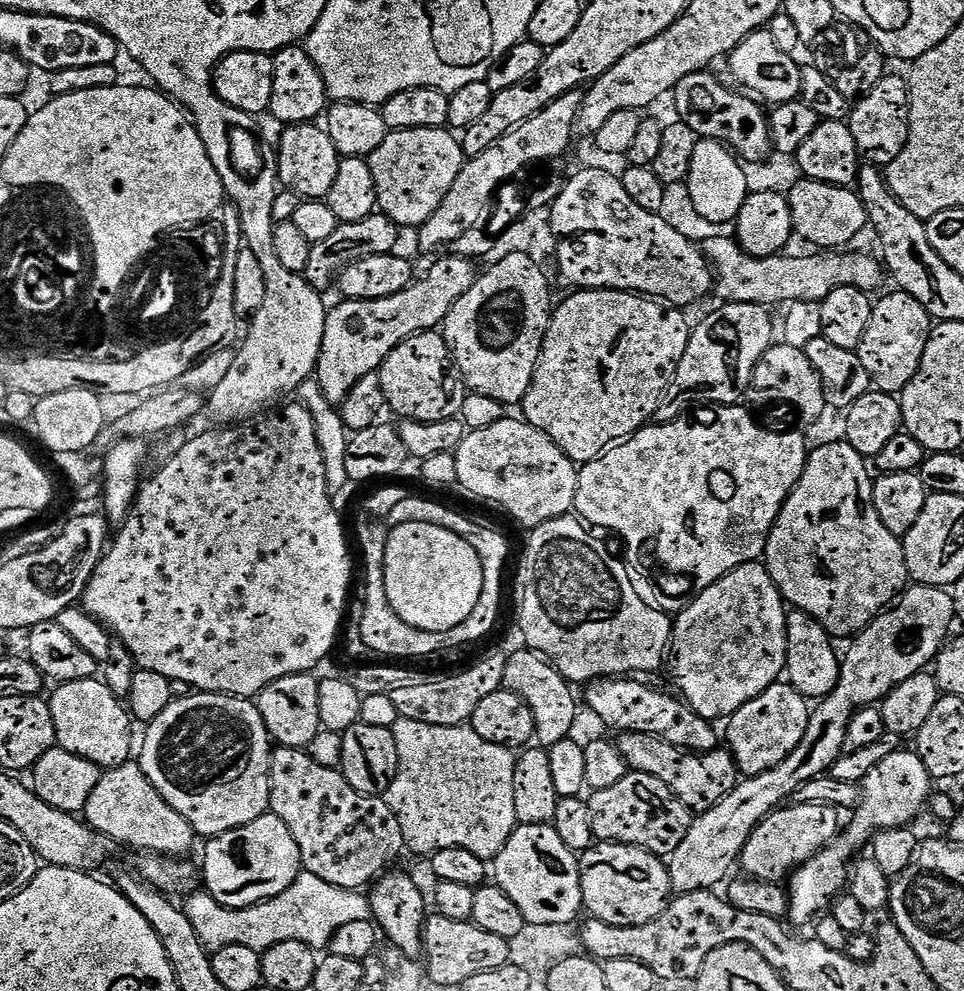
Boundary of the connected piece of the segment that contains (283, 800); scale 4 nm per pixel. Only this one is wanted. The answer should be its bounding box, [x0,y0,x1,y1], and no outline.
[268,746,405,889]

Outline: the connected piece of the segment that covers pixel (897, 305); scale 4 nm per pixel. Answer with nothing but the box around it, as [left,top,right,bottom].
[858,290,934,394]

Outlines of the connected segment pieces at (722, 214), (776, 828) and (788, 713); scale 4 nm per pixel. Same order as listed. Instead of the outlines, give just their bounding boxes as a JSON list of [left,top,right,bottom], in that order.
[[686,138,750,224],[739,804,842,882],[726,682,809,777]]

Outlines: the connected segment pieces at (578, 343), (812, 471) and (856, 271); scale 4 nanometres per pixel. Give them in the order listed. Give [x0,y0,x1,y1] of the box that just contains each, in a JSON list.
[[522,288,690,466],[762,442,910,638],[702,235,886,306]]

